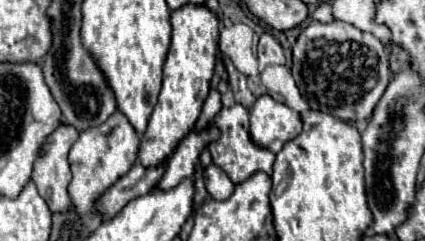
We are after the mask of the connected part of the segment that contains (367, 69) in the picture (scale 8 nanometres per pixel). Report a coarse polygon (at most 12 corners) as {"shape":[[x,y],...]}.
{"shape":[[313,21],[291,71],[311,107],[369,119],[389,51],[343,21]]}

